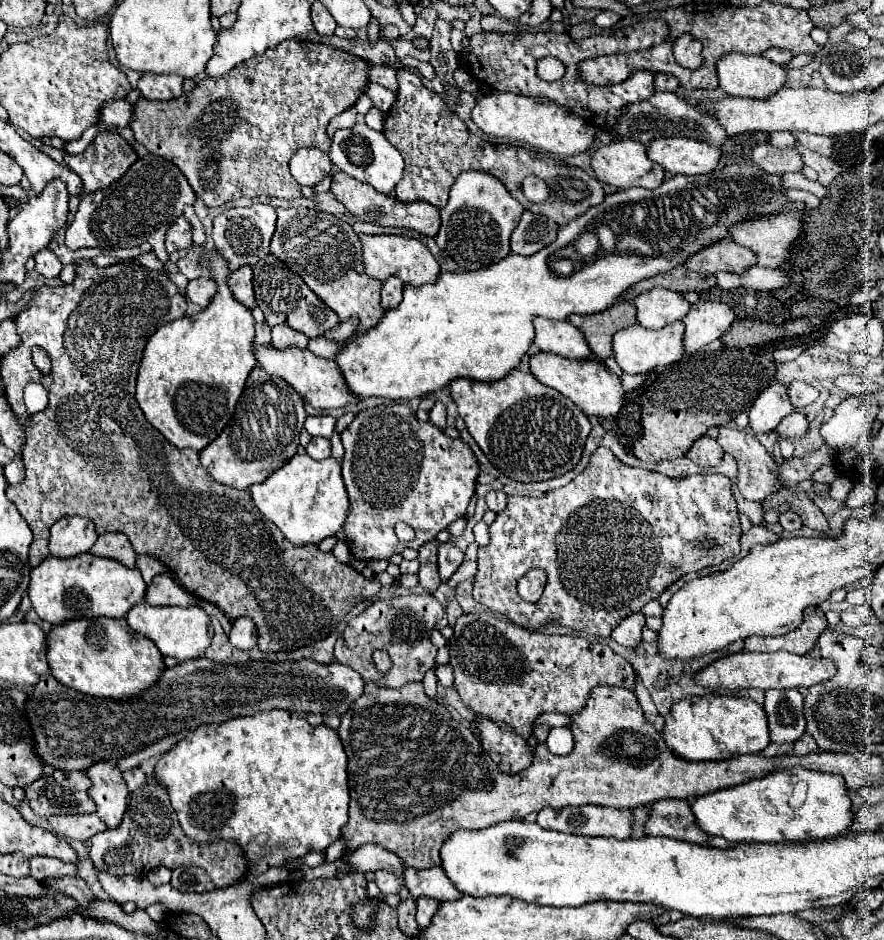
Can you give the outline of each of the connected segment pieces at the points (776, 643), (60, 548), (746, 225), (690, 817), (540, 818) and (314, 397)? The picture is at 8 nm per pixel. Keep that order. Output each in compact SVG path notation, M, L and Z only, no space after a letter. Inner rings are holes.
M811 607L803 613L803 623L795 631L783 637L749 637L745 641L745 651L759 651L759 653L789 651L795 655L805 655L825 629L827 629L825 613L819 607Z
M63 517L51 527L49 553L59 559L69 559L87 553L97 541L95 525L85 517Z
M795 211L739 221L731 227L731 239L757 255L759 267L779 267L801 235L801 219Z
M679 799L655 801L651 805L651 817L645 823L645 833L689 841L695 845L709 845L709 835L695 825L695 815L691 813L689 801Z
M581 805L575 809L543 809L537 815L537 823L543 829L553 829L571 835L629 839L635 819L633 811L605 809L599 805Z
M253 345L253 355L257 359L257 363L271 375L281 377L283 381L287 381L301 397L305 403L309 403L315 409L329 409L329 407L345 407L349 403L357 403L359 399L353 397L347 387L345 381L339 373L339 369L335 369L337 365L331 359L323 359L313 355L309 349L299 349L299 347L287 347L287 349L277 349L275 345Z

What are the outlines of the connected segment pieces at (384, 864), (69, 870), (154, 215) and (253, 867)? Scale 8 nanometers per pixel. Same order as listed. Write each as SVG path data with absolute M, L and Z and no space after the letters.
M363 845L357 851L353 851L349 857L343 857L343 859L347 859L361 873L377 871L377 869L387 869L387 871L395 873L395 877L399 877L399 881L402 883L399 892L401 901L406 901L410 897L409 891L403 882L405 865L401 861L401 857L397 857L395 853L391 853L387 849L381 849L379 845Z
M37 857L31 861L31 877L37 877L37 881L45 881L45 879L53 879L59 877L59 873L69 875L69 877L77 877L77 867L71 865L67 867L63 861L57 859L41 859L37 861Z
M159 155L137 159L131 169L109 189L83 195L79 209L65 231L65 245L75 251L83 247L107 249L139 247L143 241L151 245L161 261L167 261L165 231L183 213L183 207L195 203L195 193L183 173Z
M275 709L189 731L185 739L159 759L155 777L167 785L173 809L189 839L237 841L247 853L249 871L255 875L311 851L325 851L341 837L341 829L347 823L347 755L339 735L327 725L313 727L305 717L291 711Z

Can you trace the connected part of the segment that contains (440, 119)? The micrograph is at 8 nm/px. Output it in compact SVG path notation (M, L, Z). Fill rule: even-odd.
M407 69L397 71L397 101L389 109L385 117L385 129L383 133L389 137L393 147L401 153L405 159L405 173L403 179L395 187L395 195L403 203L415 203L415 201L427 201L435 205L437 209L443 209L447 205L447 195L455 179L469 169L485 171L495 175L499 181L505 183L509 193L521 201L521 205L537 215L545 215L547 219L567 225L569 221L583 215L589 207L595 207L603 201L605 193L597 179L589 177L583 169L573 167L565 161L557 161L549 155L541 155L533 149L511 145L511 143L499 143L491 145L489 141L473 135L465 123L447 109L445 101L431 89L427 89L421 79ZM527 175L537 175L547 181L551 193L545 203L531 203L521 195L521 183Z

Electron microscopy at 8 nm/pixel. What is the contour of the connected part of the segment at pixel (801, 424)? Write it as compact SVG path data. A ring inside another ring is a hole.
M793 411L791 415L787 415L787 417L781 421L781 425L777 425L775 433L777 433L779 437L783 437L783 439L797 439L797 437L803 437L803 433L807 431L807 425L809 425L809 423L807 423L805 415Z

